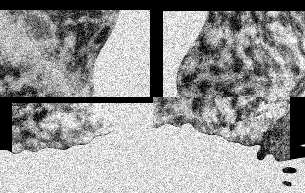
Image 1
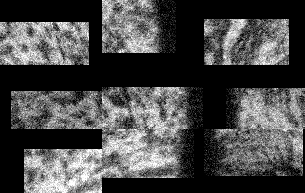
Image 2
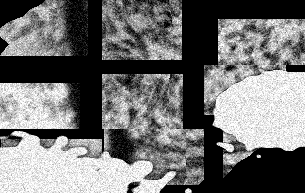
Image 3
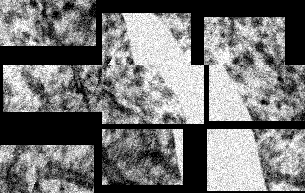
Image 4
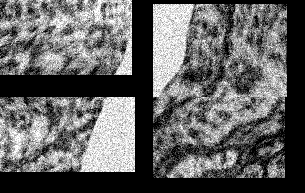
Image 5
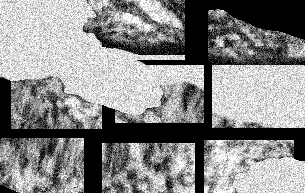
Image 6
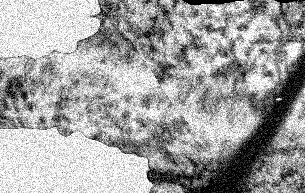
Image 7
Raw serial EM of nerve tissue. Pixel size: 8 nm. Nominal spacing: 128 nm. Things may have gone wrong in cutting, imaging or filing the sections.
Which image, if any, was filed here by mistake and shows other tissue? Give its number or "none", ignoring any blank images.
none

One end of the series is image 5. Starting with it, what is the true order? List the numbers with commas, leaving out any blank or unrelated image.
5, 4, 3, 1, 2, 6, 7

